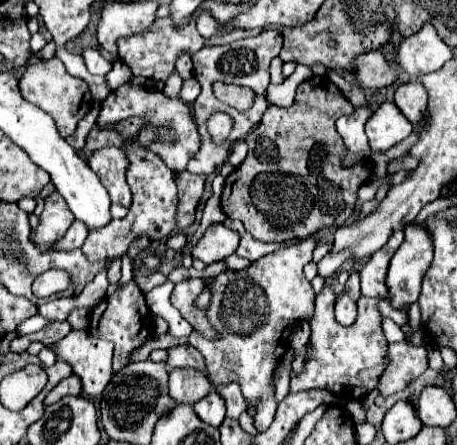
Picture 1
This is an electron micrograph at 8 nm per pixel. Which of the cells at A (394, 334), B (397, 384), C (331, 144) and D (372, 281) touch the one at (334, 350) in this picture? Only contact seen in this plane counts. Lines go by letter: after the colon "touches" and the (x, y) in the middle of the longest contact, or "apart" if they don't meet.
A: touches (383, 331)
B: touches (384, 366)
C: apart
D: touches (370, 297)

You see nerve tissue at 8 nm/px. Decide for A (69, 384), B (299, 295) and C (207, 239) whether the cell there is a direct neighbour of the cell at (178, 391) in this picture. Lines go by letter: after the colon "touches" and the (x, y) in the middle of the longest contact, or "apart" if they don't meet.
A: apart
B: touches (208, 379)
C: apart

